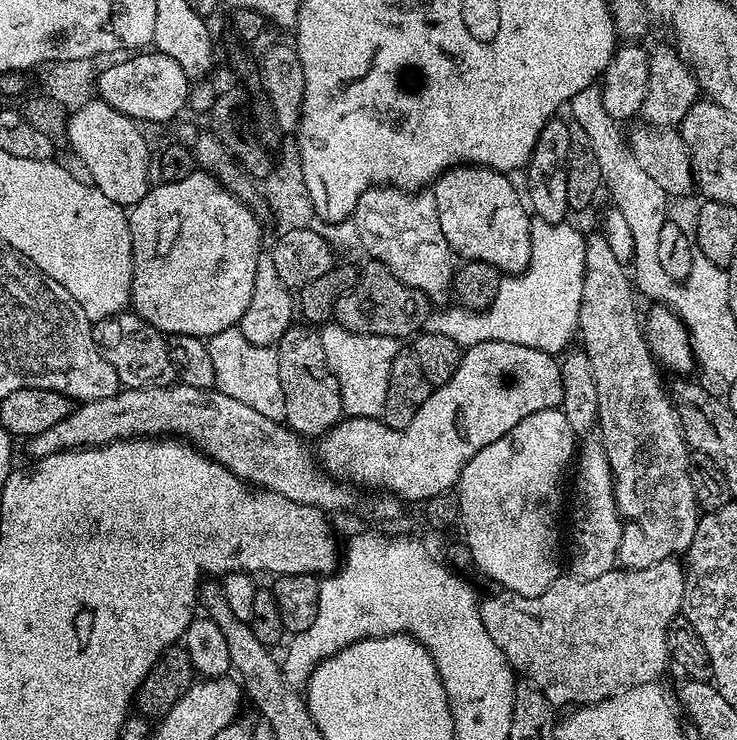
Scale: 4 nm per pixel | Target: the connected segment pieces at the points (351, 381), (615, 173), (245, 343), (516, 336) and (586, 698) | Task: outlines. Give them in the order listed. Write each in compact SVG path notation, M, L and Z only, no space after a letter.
M335 322L323 325L319 333L322 338L322 350L331 362L332 373L340 387L345 413L349 417L361 416L371 420L383 417L390 366L396 353L401 351L401 341L394 336L354 334Z
M595 87L582 90L568 103L573 123L581 126L586 133L597 155L598 166L603 176L603 185L609 190L622 218L621 221L632 238L632 251L630 259L633 260L632 277L635 291L650 302L669 307L676 313L689 329L692 327L692 296L696 296L696 280L708 280L708 268L715 264L701 252L693 253L690 271L684 285L674 284L675 279L666 270L662 269L659 261L659 235L662 228L667 224L668 203L670 197L649 175L644 174L640 164L629 152L621 136L621 128L605 110L604 97Z
M239 326L207 337L206 343L210 359L214 362L215 387L222 394L230 394L230 398L258 410L258 414L266 414L266 418L283 421L286 402L282 394L282 382L278 378L276 348L254 346L254 342L246 339L246 334L242 334Z
M533 219L530 246L530 262L526 270L501 279L498 294L494 294L494 302L490 302L487 310L470 312L467 308L451 306L445 312L437 311L430 320L431 331L454 338L461 349L478 342L497 340L553 354L563 353L580 327L586 236L571 228L568 222L555 224Z
M676 558L663 560L654 566L646 566L645 568L613 570L602 574L602 578L590 578L589 580L579 580L577 576L561 574L557 576L548 589L537 596L519 596L513 592L500 590L497 591L497 596L483 597L480 600L482 626L486 626L486 634L490 634L490 638L498 646L498 650L502 650L502 654L508 659L508 664L512 667L513 673L519 674L521 677L524 675L523 679L535 686L557 709L563 710L567 704L572 704L571 706L597 704L606 698L610 698L616 692L623 692L625 688L657 683L661 679L659 676L667 670L668 666L670 667L667 631L670 630L671 620L675 616L681 615L684 606L685 575L685 565Z

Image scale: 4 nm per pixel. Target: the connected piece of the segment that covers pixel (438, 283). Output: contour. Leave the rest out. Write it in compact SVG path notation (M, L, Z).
M391 186L368 188L358 198L352 221L357 226L357 238L369 257L382 262L406 286L422 290L429 301L437 302L449 295L454 275L454 253L448 247L446 234L438 226L438 210L431 191L405 194Z

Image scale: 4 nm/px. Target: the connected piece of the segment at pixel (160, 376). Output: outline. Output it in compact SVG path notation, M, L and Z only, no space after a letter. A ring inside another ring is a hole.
M131 310L95 321L92 337L106 362L114 366L121 385L125 388L153 388L177 383L175 364L171 358L169 341L154 326L150 326Z

